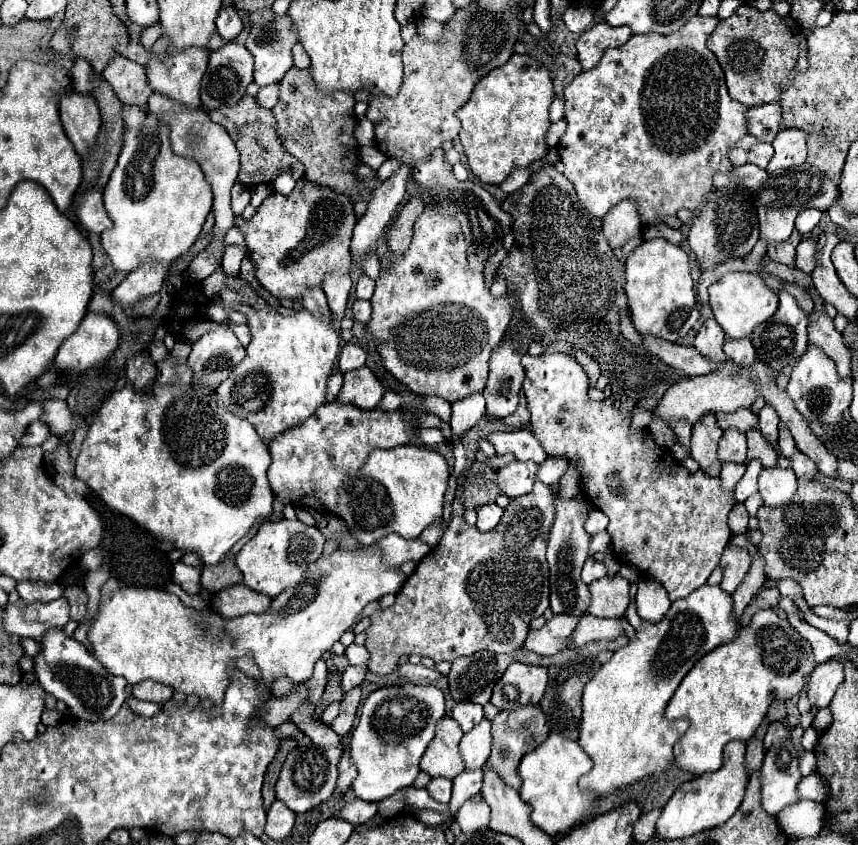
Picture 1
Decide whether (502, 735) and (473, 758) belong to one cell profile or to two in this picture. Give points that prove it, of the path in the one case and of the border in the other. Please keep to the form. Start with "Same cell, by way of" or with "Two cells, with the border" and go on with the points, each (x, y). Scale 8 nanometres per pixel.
Two cells, with the border (488, 761), (488, 759), (490, 758), (492, 744), (492, 721)

